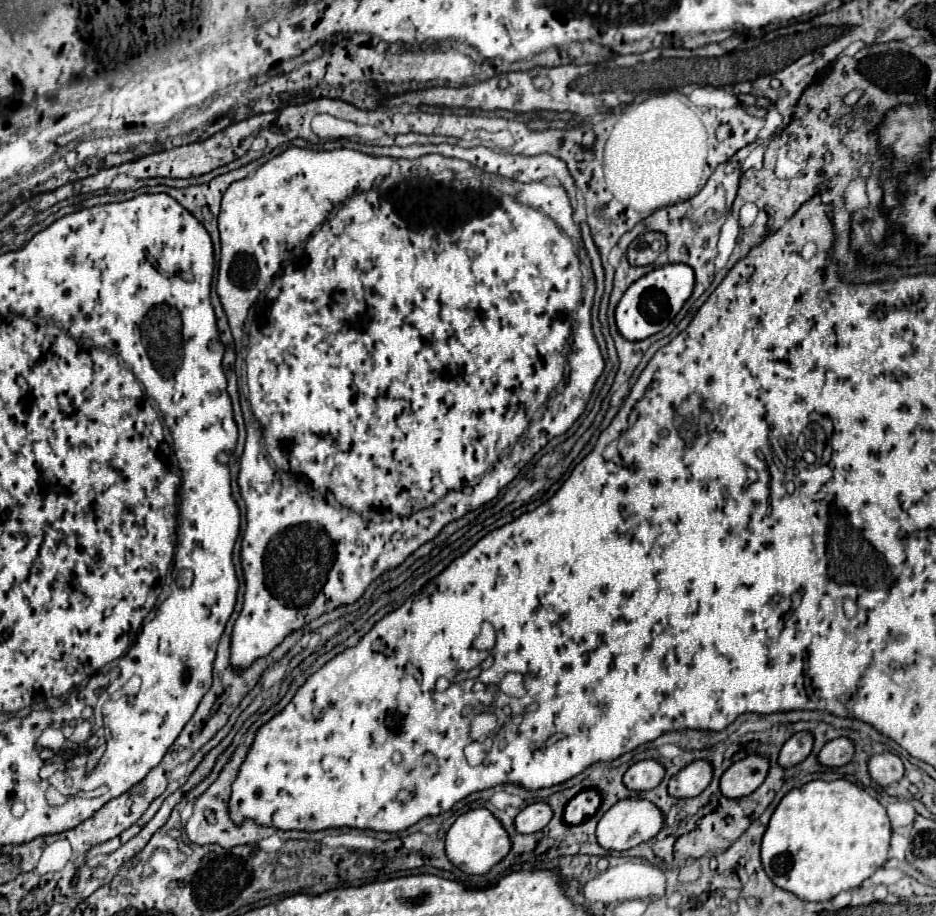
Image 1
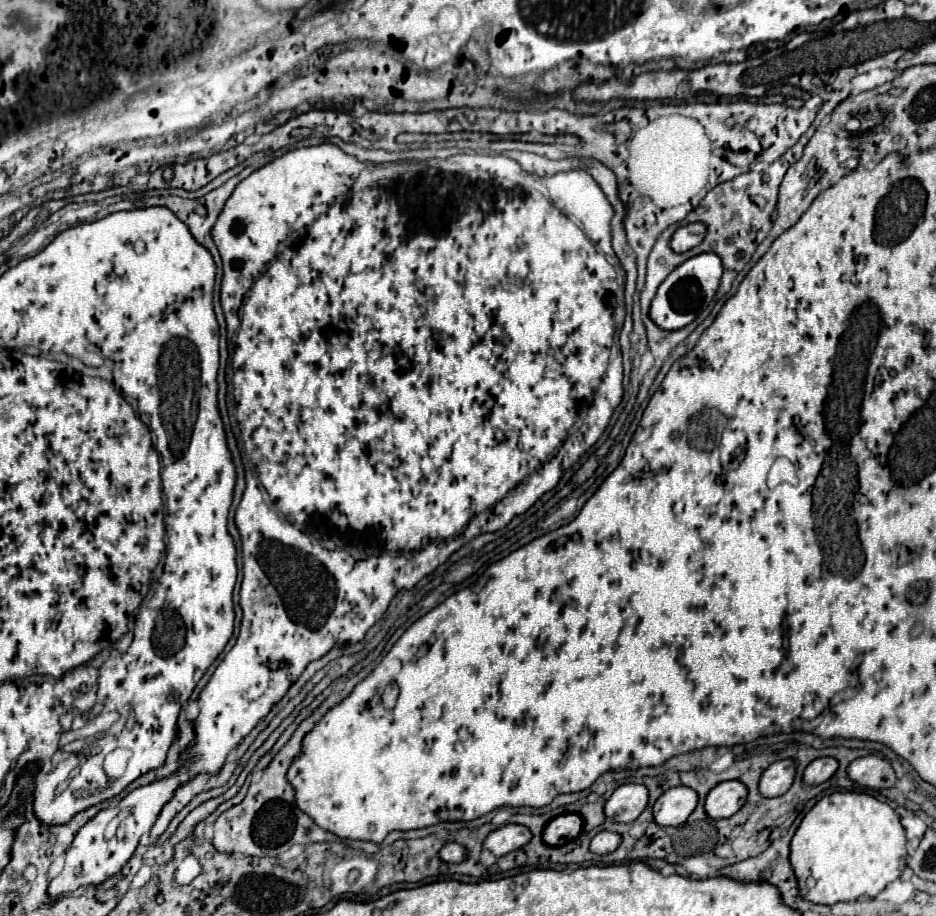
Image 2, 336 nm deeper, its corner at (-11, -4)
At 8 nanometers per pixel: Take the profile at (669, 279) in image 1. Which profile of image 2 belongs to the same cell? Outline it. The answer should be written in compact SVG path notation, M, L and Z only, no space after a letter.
M701 253L701 255L691 257L685 263L681 263L659 285L659 289L651 301L649 317L653 319L653 323L665 331L677 331L677 329L689 325L711 303L711 299L719 287L721 273L723 273L723 265L715 253Z

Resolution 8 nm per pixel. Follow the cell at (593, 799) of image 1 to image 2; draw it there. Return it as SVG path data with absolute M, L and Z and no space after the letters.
M563 813L547 823L547 827L543 831L543 841L547 845L563 845L563 843L569 843L571 839L579 837L581 829L583 829L581 815Z

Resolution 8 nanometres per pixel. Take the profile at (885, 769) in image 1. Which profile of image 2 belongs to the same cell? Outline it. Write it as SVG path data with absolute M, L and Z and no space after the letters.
M879 755L859 757L849 765L849 777L869 789L889 789L895 787L897 775L891 763Z

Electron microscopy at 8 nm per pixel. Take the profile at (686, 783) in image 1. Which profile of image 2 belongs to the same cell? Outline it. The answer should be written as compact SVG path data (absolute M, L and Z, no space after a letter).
M671 787L667 789L657 803L653 805L653 817L659 825L681 825L687 821L687 817L695 811L699 803L699 795L691 787Z

